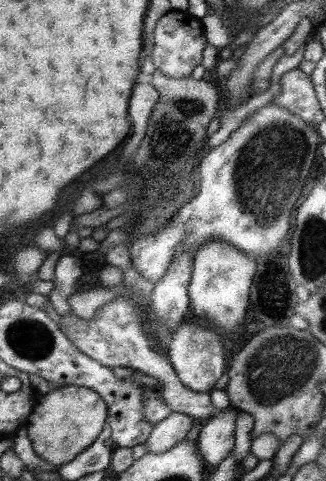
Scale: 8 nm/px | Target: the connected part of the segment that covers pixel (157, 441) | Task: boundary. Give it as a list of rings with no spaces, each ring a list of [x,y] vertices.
[[[172,412],[159,424],[153,427],[145,442],[149,453],[157,454],[171,450],[185,439],[189,430],[195,426],[195,421],[190,416],[180,412]]]

